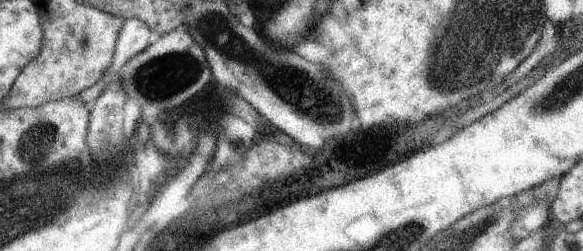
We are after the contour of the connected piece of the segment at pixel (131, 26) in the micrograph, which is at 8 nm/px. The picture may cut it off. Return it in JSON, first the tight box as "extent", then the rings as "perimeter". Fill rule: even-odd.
{"extent":[105,18,160,74],"perimeter":[[[137,18],[125,19],[118,31],[111,63],[105,71],[106,74],[117,73],[128,57],[144,50],[160,36],[160,33],[152,32],[144,22]]]}

